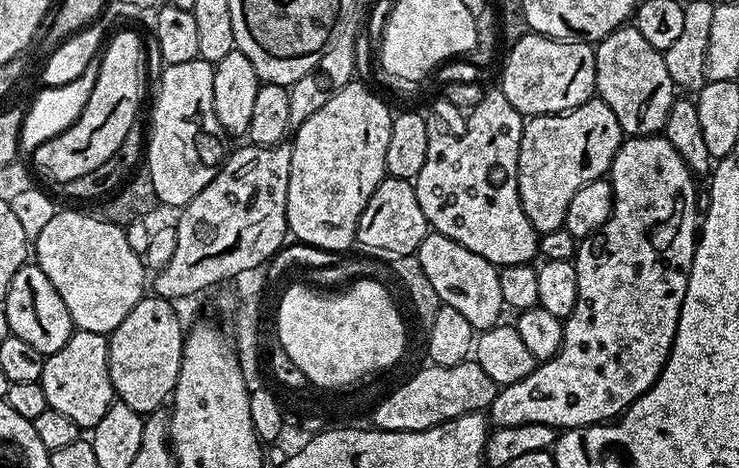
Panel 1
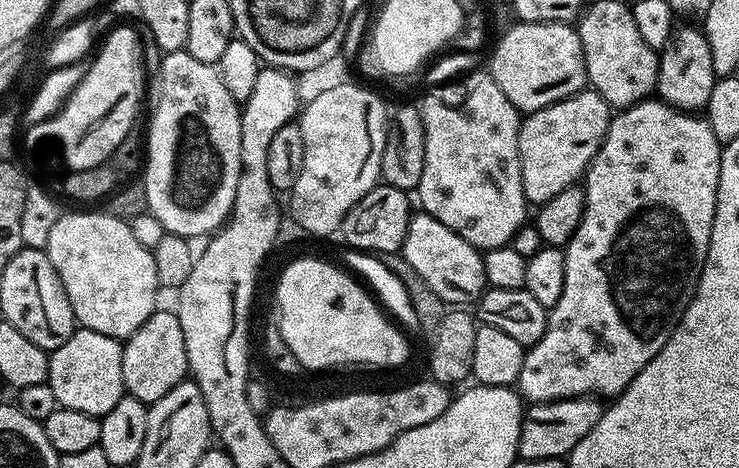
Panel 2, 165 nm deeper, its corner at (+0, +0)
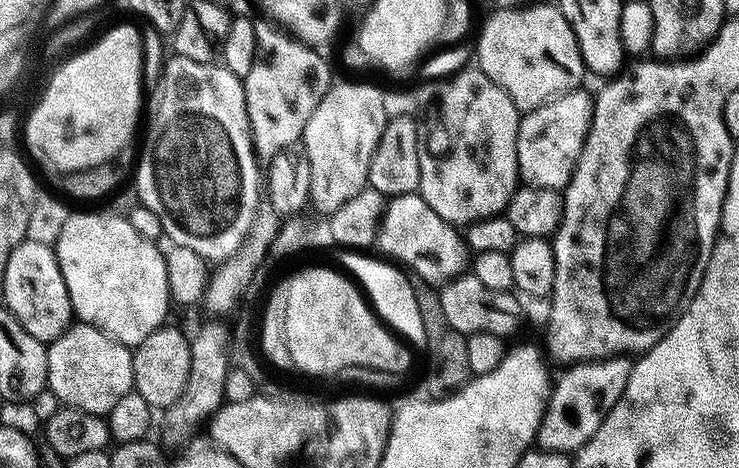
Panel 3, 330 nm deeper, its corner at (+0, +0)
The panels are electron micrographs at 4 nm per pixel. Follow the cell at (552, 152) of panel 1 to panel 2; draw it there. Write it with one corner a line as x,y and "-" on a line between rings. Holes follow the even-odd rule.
581,90
521,119
518,134
522,190
529,205
545,204
554,194
577,183
587,172
614,112
598,93

